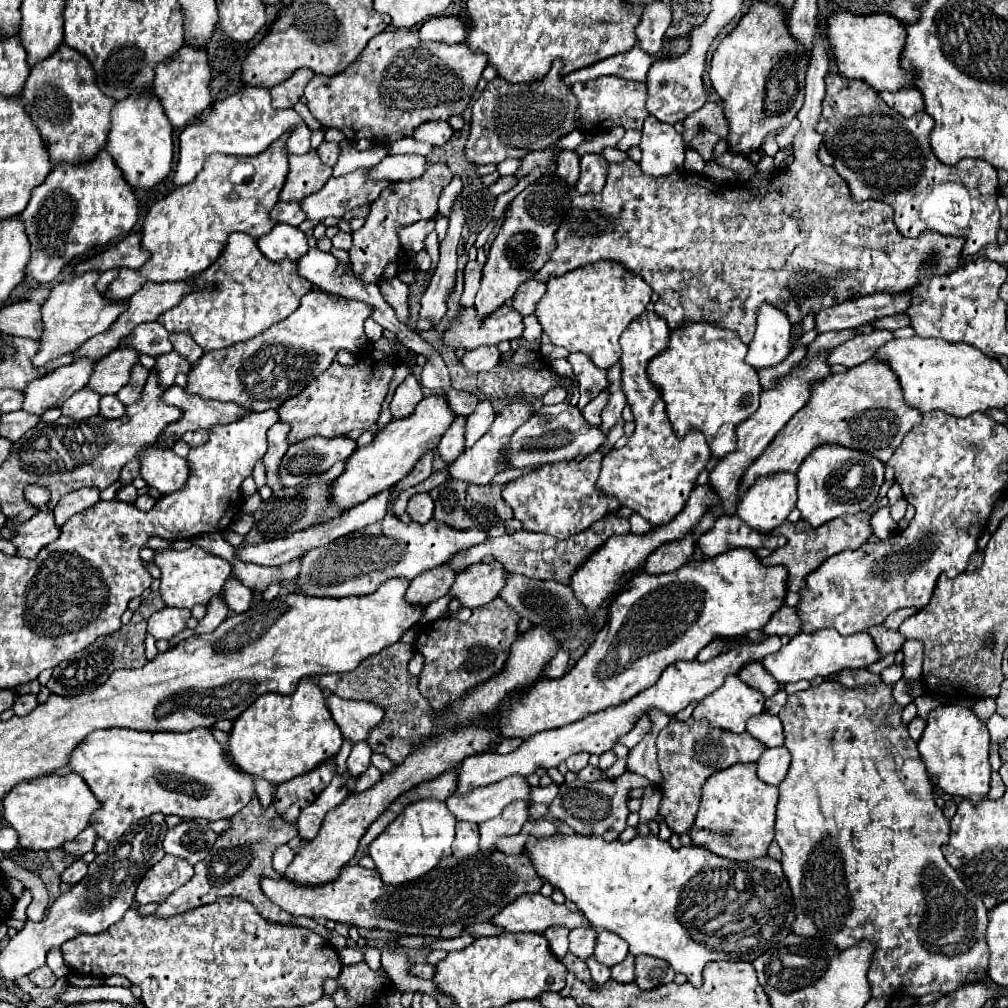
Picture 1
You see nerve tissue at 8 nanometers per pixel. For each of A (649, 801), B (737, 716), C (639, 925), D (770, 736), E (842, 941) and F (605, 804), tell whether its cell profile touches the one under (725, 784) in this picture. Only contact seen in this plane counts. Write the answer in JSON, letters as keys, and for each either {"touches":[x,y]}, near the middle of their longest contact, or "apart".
{"A":"apart","B":"apart","C":{"touches":[727,857]},"D":"apart","E":{"touches":[775,812]},"F":"apart"}

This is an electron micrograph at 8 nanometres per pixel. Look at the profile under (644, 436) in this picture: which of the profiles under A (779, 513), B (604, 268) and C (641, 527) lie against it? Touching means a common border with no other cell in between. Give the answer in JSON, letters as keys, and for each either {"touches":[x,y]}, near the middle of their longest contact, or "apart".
{"A":"apart","B":{"touches":[623,331]},"C":{"touches":[643,518]}}

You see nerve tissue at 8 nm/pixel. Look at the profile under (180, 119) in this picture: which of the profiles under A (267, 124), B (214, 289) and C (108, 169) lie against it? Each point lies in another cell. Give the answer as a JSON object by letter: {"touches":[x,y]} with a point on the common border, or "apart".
{"A":{"touches":[198,118]},"B":"apart","C":"apart"}

